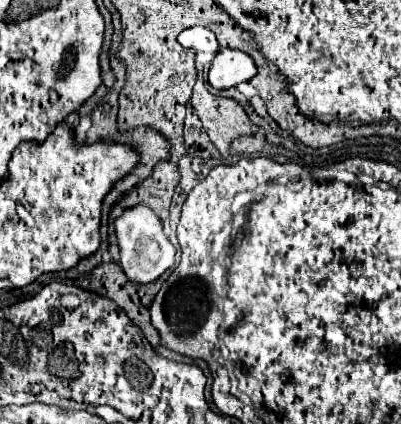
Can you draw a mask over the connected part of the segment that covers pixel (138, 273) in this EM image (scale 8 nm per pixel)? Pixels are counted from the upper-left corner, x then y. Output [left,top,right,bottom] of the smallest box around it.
[115,205,177,283]

